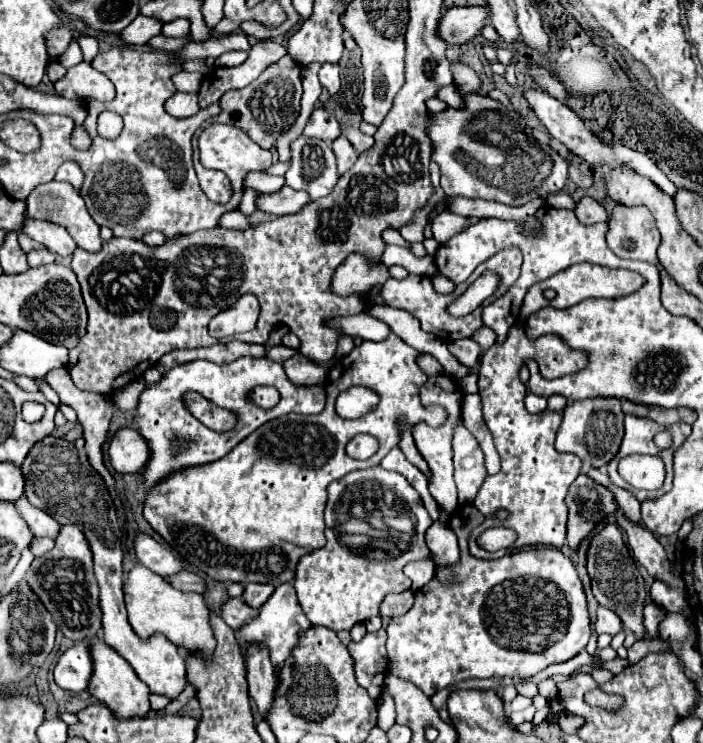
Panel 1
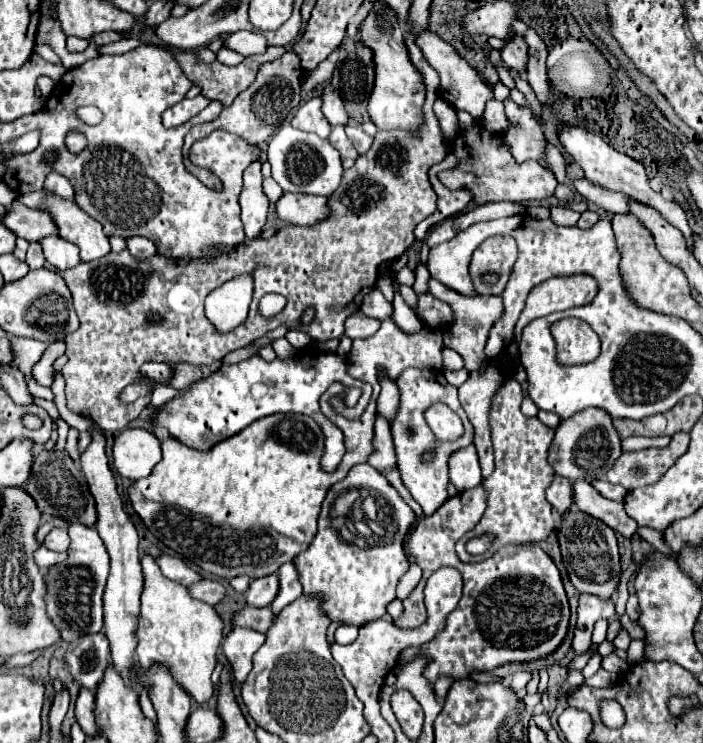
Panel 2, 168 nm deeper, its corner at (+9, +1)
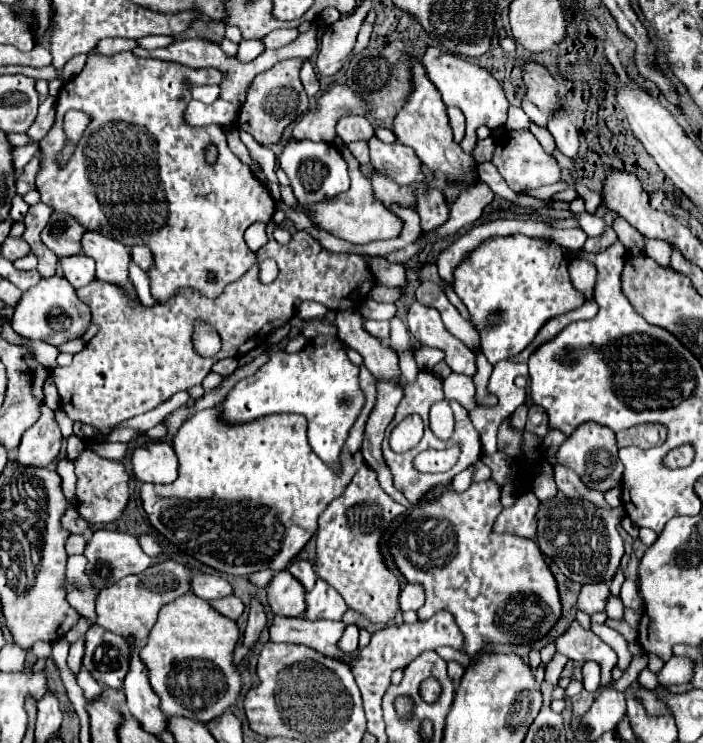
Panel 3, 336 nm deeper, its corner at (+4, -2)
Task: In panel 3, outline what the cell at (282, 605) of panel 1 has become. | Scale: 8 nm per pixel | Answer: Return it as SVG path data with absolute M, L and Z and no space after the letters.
M296 559L296 561L292 561L290 567L288 567L288 571L304 585L306 591L310 591L314 587L316 573L314 573L314 567L312 567L312 563L308 559Z

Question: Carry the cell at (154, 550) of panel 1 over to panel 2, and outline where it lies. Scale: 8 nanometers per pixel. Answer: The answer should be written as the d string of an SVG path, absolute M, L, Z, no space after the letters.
M159 554L159 556L155 556L155 562L159 564L163 576L167 576L167 578L173 580L173 582L179 582L181 586L189 586L189 584L199 582L199 580L203 578L197 570L189 568L189 566L187 566L181 558L177 558L177 556Z

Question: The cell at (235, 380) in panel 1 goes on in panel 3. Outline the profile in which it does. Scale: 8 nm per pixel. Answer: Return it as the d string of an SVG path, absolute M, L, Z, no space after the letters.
M318 335L298 353L274 351L252 377L242 379L220 403L222 419L226 423L246 423L272 413L304 415L312 451L328 465L340 463L338 455L344 439L364 405L364 393L358 387L358 367L352 365L346 351L348 347L336 335Z

